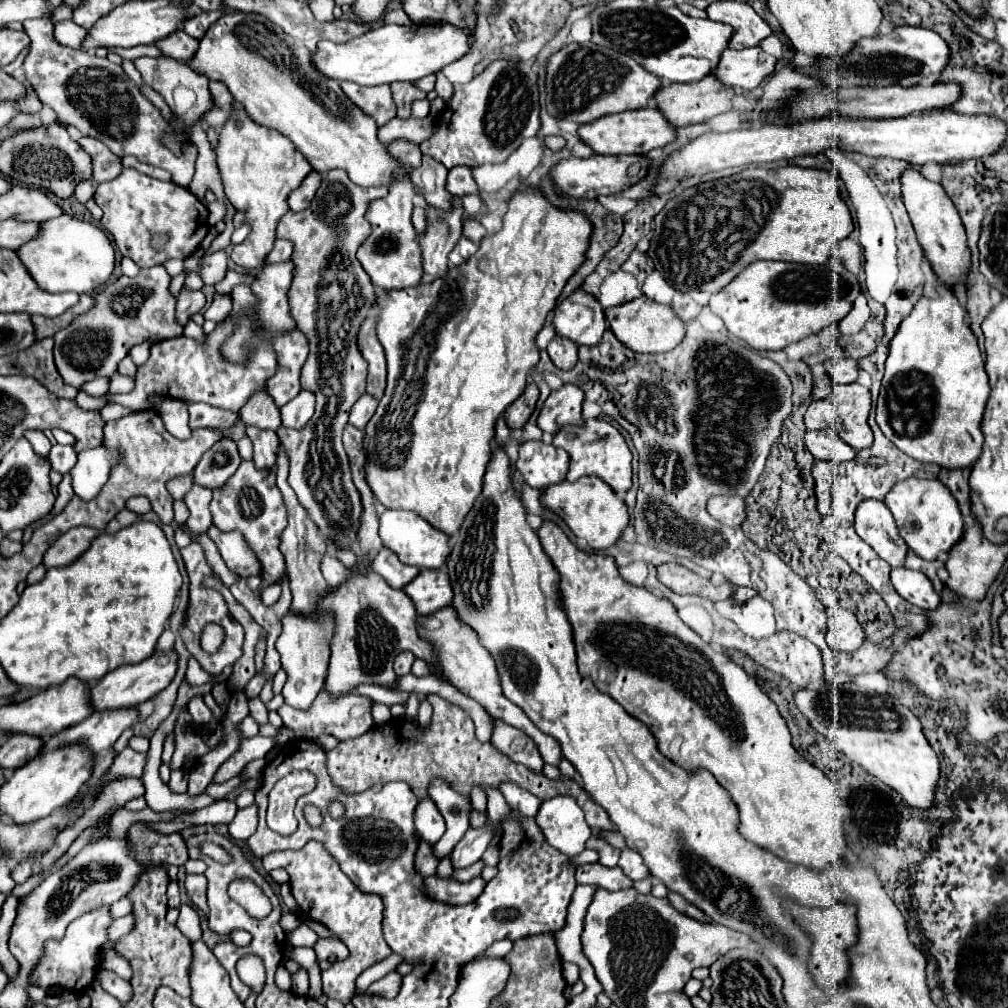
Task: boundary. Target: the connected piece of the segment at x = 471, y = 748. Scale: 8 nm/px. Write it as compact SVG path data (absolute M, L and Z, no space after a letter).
M429 694L427 700L433 706L433 716L429 726L419 726L417 722L405 716L393 718L391 722L383 724L379 730L373 728L363 736L349 742L341 742L335 750L327 752L329 774L333 776L333 782L345 788L345 792L361 792L375 784L405 780L413 788L413 794L419 800L429 798L429 786L435 778L445 780L455 792L463 796L469 796L475 786L487 790L487 788L499 788L503 782L513 782L541 800L549 800L565 794L573 796L581 806L581 810L585 812L585 820L589 822L591 828L613 830L607 812L599 804L595 804L575 780L561 778L555 782L541 774L527 772L525 766L513 764L505 754L495 750L491 744L481 744L475 738L473 720L463 708L447 702L439 694Z

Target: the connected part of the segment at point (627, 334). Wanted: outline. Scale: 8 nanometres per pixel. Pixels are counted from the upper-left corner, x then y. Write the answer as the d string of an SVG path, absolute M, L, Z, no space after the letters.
M639 296L625 304L605 308L605 318L617 340L621 340L621 344L625 344L627 348L633 348L633 352L641 352L641 354L669 352L685 336L685 324L675 316L671 306L653 302L647 296Z

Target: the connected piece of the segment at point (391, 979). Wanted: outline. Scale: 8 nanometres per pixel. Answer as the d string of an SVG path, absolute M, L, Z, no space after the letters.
M391 971L386 976L373 982L367 989L369 995L378 995L388 999L394 998L401 987L402 976Z

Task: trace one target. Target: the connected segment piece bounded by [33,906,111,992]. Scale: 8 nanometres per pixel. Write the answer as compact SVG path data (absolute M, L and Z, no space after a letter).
M107 906L87 912L85 916L73 920L61 942L47 944L47 956L41 958L41 964L35 968L33 980L43 988L63 988L75 992L85 990L91 984L93 970L97 968L97 950L101 944L107 942L107 924L111 924Z

